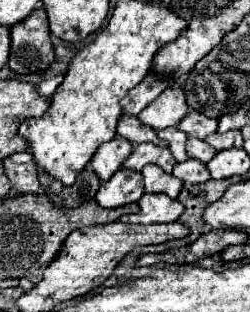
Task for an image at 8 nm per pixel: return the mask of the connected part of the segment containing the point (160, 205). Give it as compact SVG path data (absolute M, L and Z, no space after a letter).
M145 193L139 199L139 209L141 211L137 215L121 217L121 221L123 223L141 223L141 225L173 223L185 211L185 207L177 199L171 199L167 195L151 195L151 193Z

